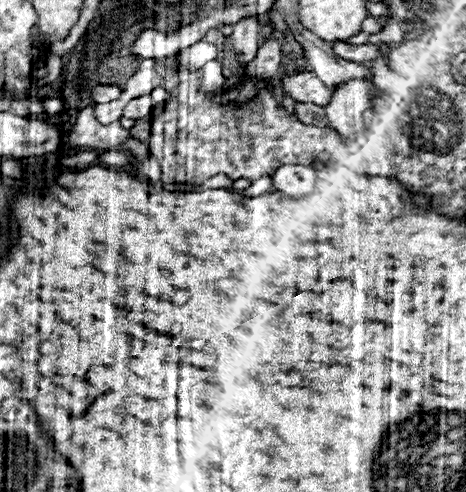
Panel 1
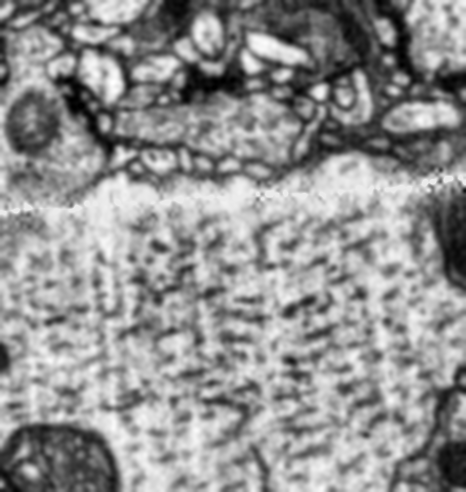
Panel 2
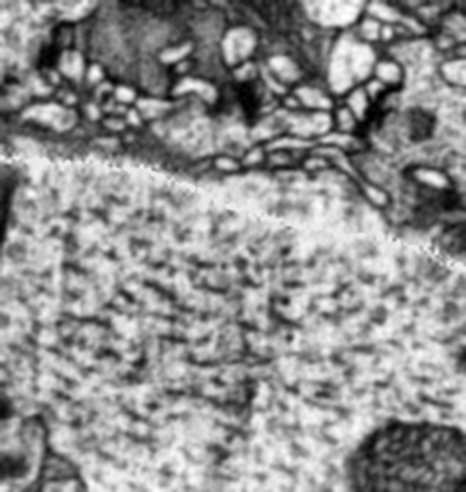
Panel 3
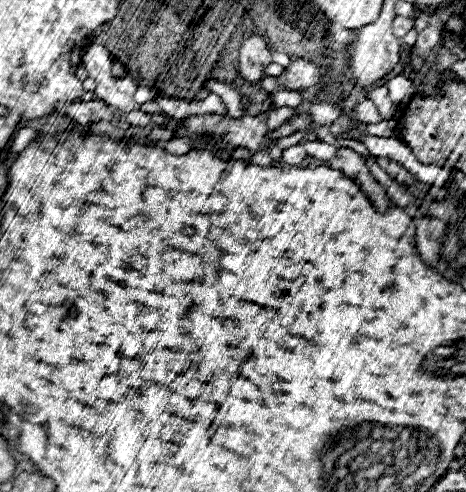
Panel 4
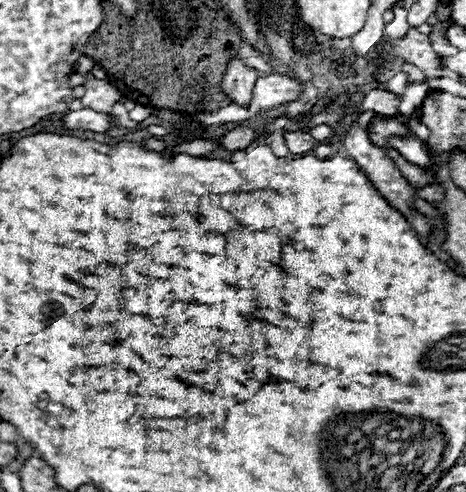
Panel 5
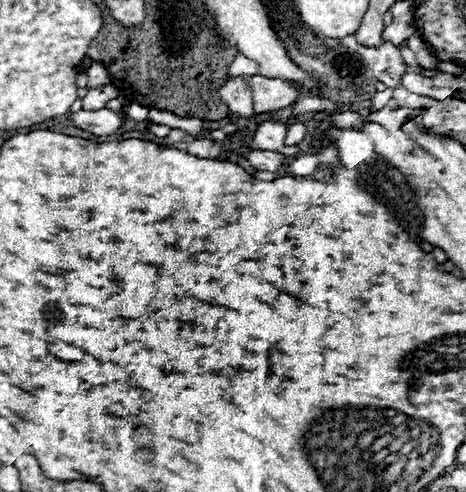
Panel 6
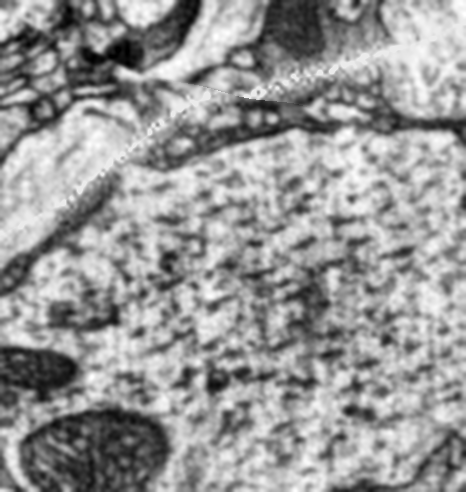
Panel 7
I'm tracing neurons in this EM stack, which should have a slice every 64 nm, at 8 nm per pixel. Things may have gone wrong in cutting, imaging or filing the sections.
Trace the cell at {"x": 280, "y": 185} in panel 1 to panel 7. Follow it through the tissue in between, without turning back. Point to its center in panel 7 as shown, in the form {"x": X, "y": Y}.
{"x": 179, "y": 147}

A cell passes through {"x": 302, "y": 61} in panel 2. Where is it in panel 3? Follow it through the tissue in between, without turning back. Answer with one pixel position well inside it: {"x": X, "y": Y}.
{"x": 171, "y": 56}

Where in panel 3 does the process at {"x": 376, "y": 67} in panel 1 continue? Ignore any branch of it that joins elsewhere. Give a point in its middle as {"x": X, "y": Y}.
{"x": 389, "y": 71}

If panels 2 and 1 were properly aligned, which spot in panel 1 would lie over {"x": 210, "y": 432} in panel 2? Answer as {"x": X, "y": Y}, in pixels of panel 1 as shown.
{"x": 269, "y": 414}

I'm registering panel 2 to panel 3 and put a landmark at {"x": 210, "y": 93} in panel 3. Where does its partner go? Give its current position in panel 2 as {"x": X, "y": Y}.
{"x": 241, "y": 92}

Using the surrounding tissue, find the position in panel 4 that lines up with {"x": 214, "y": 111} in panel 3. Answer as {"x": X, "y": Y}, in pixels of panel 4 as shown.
{"x": 237, "y": 111}

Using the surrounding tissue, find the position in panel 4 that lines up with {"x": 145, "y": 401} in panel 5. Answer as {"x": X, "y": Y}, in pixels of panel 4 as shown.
{"x": 132, "y": 411}

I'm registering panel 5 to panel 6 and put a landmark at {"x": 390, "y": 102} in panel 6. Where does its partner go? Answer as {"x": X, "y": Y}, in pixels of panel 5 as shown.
{"x": 415, "y": 81}

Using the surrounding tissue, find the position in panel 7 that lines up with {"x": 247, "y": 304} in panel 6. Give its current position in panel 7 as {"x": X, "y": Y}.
{"x": 208, "y": 315}

